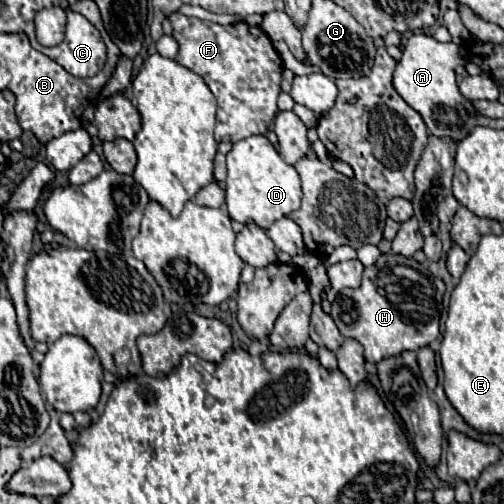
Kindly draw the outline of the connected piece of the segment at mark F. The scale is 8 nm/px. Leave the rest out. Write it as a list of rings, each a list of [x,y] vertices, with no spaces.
[[[179,11],[169,15],[169,21],[173,25],[173,37],[179,43],[179,53],[175,61],[207,83],[211,93],[217,99],[217,127],[215,127],[215,139],[217,141],[231,141],[237,143],[241,139],[247,139],[251,135],[265,135],[271,127],[271,121],[277,115],[277,95],[281,93],[279,83],[281,83],[281,73],[283,73],[283,61],[273,47],[271,39],[261,27],[247,25],[245,21],[231,23],[231,25],[219,25],[211,21],[203,21],[197,17],[187,17]]]

